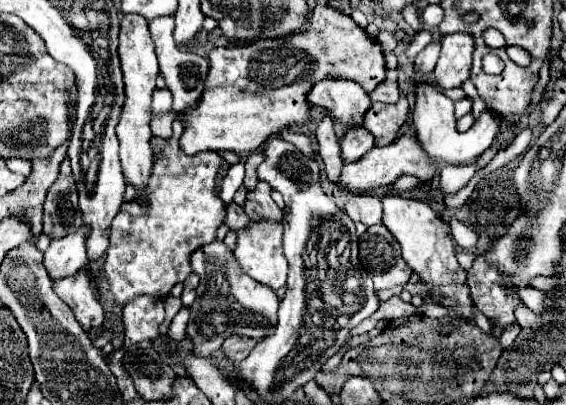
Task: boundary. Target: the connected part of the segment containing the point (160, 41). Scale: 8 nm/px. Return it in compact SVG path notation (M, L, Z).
M173 18L153 20L153 22L149 22L149 26L151 26L151 36L153 36L157 58L159 58L159 72L165 78L167 90L173 96L173 110L185 112L185 110L197 106L197 102L201 100L203 88L205 88L209 62L199 54L183 54L181 52L181 48L173 40Z

